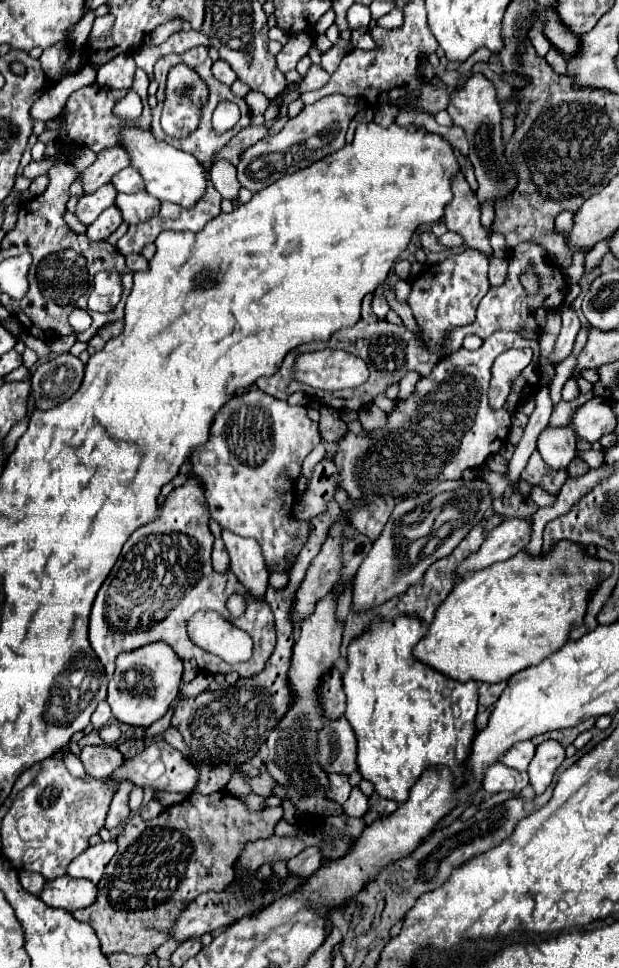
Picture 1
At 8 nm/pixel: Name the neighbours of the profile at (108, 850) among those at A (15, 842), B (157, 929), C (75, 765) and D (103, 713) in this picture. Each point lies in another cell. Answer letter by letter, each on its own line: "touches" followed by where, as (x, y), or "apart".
A: touches (75, 858)
B: touches (109, 860)
C: apart
D: apart

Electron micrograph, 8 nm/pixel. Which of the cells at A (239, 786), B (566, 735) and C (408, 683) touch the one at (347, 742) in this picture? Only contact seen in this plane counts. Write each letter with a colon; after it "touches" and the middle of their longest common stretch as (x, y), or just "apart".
A: apart
B: apart
C: touches (355, 737)

